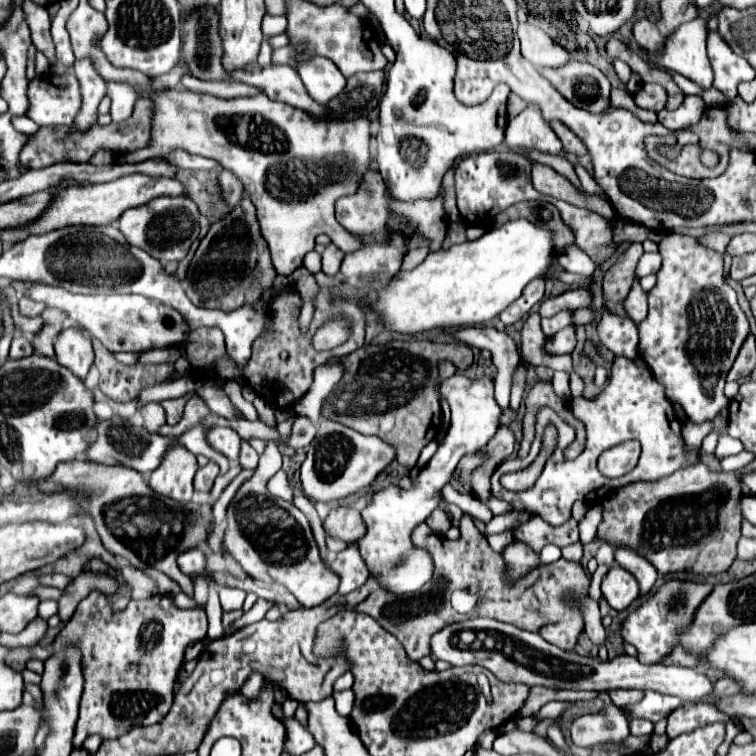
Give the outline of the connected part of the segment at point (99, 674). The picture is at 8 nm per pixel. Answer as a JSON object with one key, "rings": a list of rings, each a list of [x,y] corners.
{"rings":[[[93,590],[75,610],[71,622],[59,634],[57,642],[77,642],[83,650],[83,674],[85,688],[81,696],[79,720],[73,736],[73,746],[81,748],[87,736],[101,736],[103,740],[115,740],[127,734],[133,726],[151,726],[161,722],[171,710],[173,688],[179,668],[183,664],[185,648],[207,636],[207,616],[203,610],[181,610],[171,596],[151,596],[147,600],[131,600],[125,610],[113,612],[109,594]]]}

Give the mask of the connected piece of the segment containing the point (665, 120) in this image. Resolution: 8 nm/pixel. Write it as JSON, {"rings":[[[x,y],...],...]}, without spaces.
{"rings":[[[685,98],[681,108],[677,108],[675,112],[663,112],[661,110],[659,122],[665,128],[669,128],[671,132],[681,132],[681,130],[689,130],[689,128],[697,126],[703,112],[705,112],[705,104],[701,98]]]}

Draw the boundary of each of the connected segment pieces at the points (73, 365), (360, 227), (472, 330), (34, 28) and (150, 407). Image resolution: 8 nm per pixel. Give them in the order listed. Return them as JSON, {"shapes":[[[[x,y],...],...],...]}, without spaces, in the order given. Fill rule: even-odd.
{"shapes":[[[[77,328],[63,330],[55,342],[55,354],[61,366],[71,370],[77,378],[85,380],[93,364],[93,348],[91,348],[91,340],[83,336],[81,330]]],[[[373,164],[369,166],[369,172],[361,176],[357,192],[343,196],[335,202],[335,214],[337,214],[337,222],[347,232],[361,238],[363,248],[373,242],[385,242],[391,234],[405,234],[409,238],[423,236],[425,240],[429,240],[429,250],[435,252],[441,248],[449,228],[449,220],[443,206],[443,190],[439,190],[437,198],[433,200],[415,200],[415,202],[393,200],[389,198],[389,192],[385,190],[385,182]]],[[[467,326],[453,334],[455,340],[479,348],[489,350],[493,356],[493,362],[499,370],[495,380],[495,400],[503,410],[509,410],[509,390],[511,390],[511,374],[519,364],[519,350],[511,336],[505,332],[499,332],[491,326]]],[[[25,2],[23,6],[25,10],[25,20],[31,28],[31,38],[37,50],[41,50],[49,60],[53,58],[53,42],[51,42],[51,34],[49,34],[49,26],[51,26],[51,18],[45,6],[37,6],[33,2]]],[[[145,404],[141,410],[143,414],[143,420],[145,420],[145,430],[151,430],[151,432],[157,432],[159,426],[165,424],[165,410],[161,408],[161,404]]]]}

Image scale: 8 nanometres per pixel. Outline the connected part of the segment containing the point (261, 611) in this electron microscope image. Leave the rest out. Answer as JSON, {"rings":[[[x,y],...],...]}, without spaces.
{"rings":[[[259,598],[257,604],[255,604],[255,606],[245,614],[245,616],[241,616],[239,620],[235,620],[231,626],[233,626],[235,630],[239,630],[239,628],[243,628],[243,626],[247,626],[247,624],[253,624],[253,622],[261,620],[261,618],[265,616],[265,612],[267,612],[271,606],[275,606],[275,602],[269,602],[269,600]]]}

